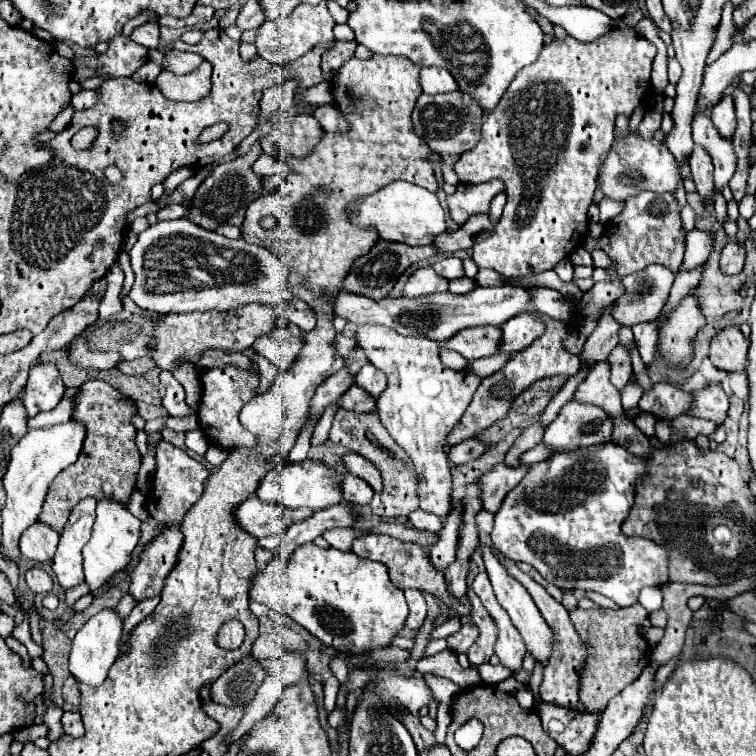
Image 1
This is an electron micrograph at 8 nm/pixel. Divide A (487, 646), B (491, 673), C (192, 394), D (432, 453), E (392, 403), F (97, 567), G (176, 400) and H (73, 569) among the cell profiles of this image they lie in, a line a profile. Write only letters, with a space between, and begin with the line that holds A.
A
B
C
D E
F
G
H

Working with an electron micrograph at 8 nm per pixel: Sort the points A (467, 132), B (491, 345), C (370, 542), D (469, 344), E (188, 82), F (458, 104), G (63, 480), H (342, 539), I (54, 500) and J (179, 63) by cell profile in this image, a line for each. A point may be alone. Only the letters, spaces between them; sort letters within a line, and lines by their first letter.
A F
B D
C
E
G I
H
J

